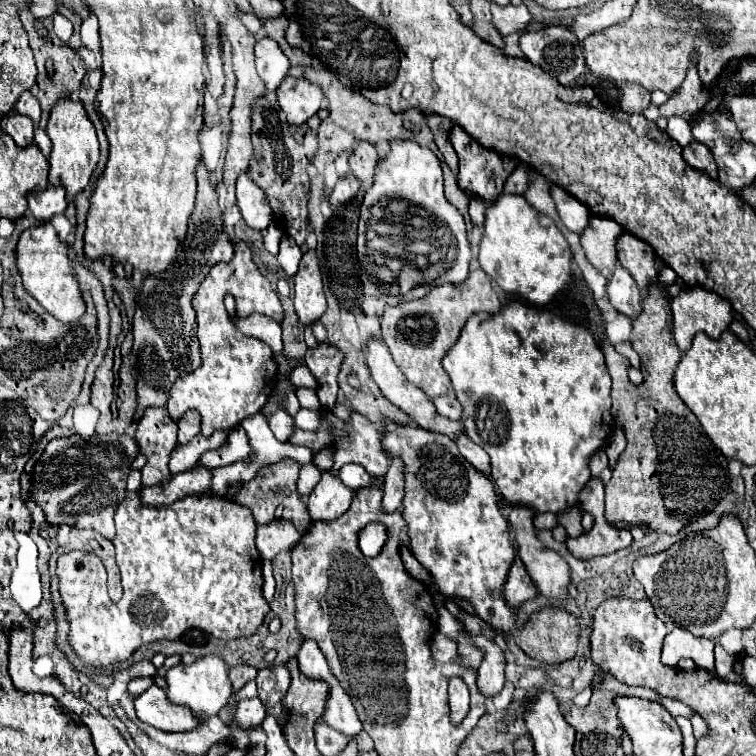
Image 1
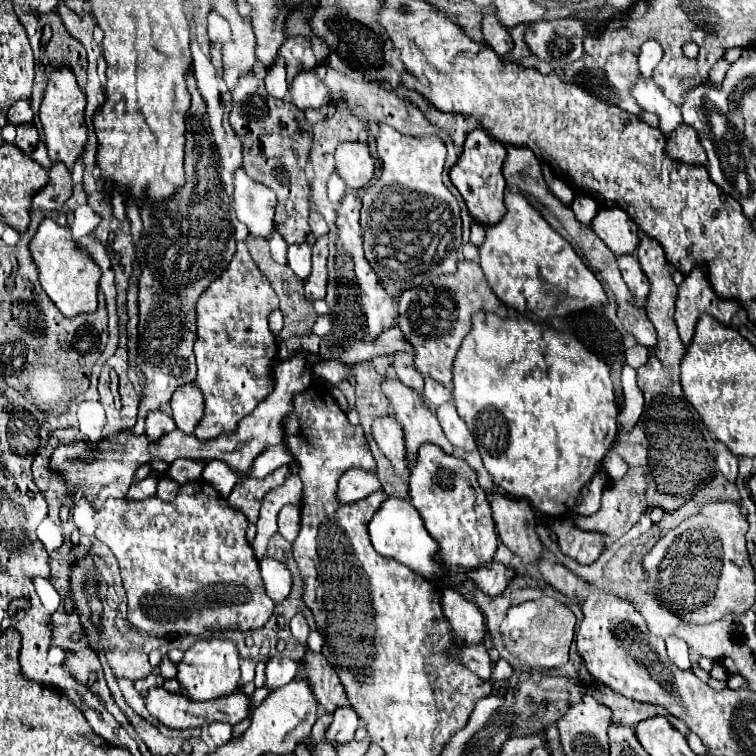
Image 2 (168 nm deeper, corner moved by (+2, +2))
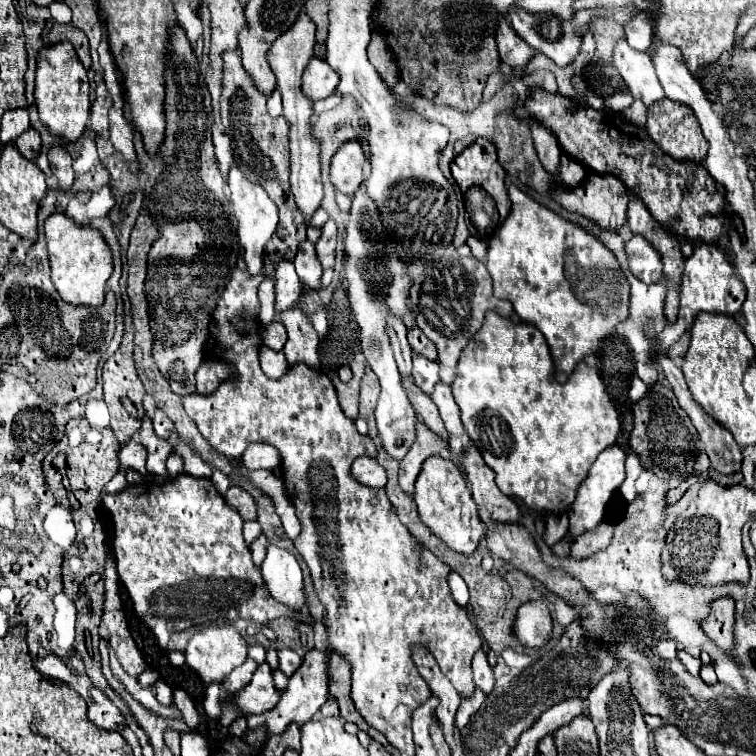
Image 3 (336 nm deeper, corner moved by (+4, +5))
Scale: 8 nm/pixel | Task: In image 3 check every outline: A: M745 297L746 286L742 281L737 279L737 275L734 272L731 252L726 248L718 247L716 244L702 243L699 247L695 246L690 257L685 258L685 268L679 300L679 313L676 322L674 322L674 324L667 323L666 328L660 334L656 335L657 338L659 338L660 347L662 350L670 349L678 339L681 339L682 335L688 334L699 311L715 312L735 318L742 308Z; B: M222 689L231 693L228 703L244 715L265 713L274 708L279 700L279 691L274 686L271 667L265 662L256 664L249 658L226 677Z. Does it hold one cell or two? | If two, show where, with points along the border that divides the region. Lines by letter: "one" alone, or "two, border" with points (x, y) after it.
A: one
B: two, border (257, 664), (249, 681), (244, 686), (230, 692)

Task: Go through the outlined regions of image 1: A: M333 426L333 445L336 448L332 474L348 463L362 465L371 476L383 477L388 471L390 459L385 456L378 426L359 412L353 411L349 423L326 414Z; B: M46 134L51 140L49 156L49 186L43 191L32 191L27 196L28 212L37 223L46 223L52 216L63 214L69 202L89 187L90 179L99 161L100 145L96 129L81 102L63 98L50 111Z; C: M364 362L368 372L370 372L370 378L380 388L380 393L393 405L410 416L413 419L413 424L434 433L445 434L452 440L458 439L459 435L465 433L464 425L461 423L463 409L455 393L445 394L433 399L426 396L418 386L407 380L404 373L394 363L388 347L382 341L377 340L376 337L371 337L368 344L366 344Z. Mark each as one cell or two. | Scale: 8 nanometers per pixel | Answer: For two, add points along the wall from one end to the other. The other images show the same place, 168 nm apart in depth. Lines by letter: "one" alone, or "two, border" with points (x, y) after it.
A: one
B: two, border (49, 185), (62, 186), (67, 203)
C: two, border (432, 399), (434, 408), (443, 416), (460, 421)

